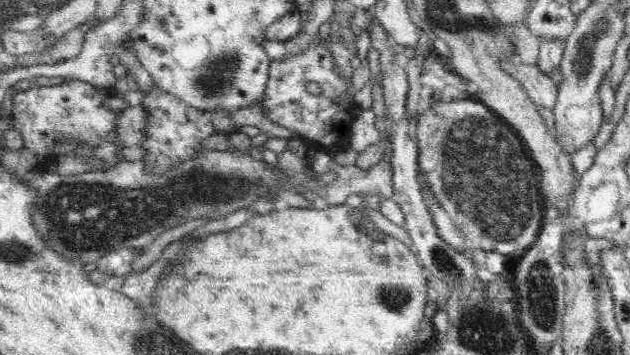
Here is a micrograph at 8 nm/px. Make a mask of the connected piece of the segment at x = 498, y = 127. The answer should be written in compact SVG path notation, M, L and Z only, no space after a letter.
M433 100L427 109L425 109L417 117L417 146L419 147L418 166L420 172L425 178L425 184L429 186L429 192L433 194L434 200L449 214L453 225L460 231L460 233L469 241L474 249L483 250L485 252L492 251L502 254L503 256L515 255L519 252L527 251L532 243L535 243L541 227L548 219L545 211L543 198L541 197L539 183L539 175L537 167L532 160L531 154L522 143L522 139L514 132L514 129L491 111L483 102L463 101L463 100Z

